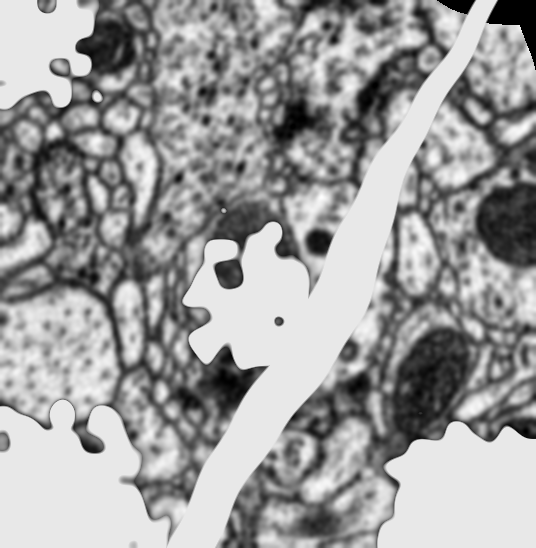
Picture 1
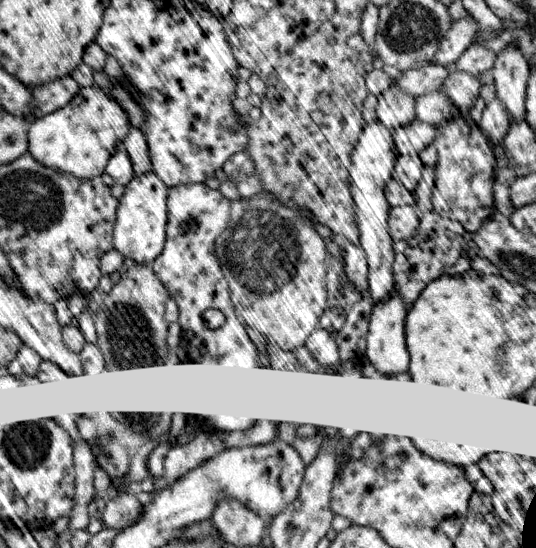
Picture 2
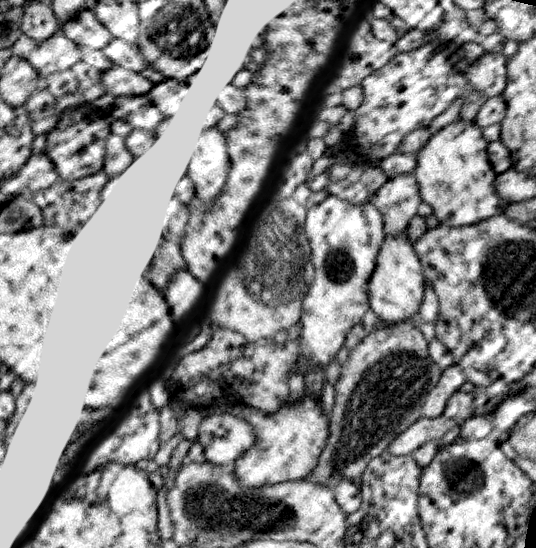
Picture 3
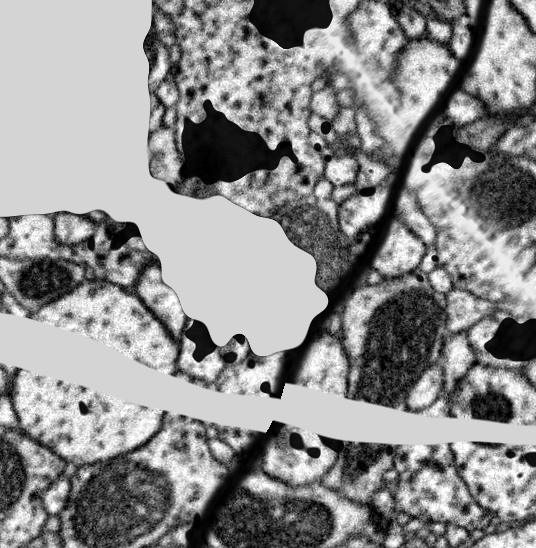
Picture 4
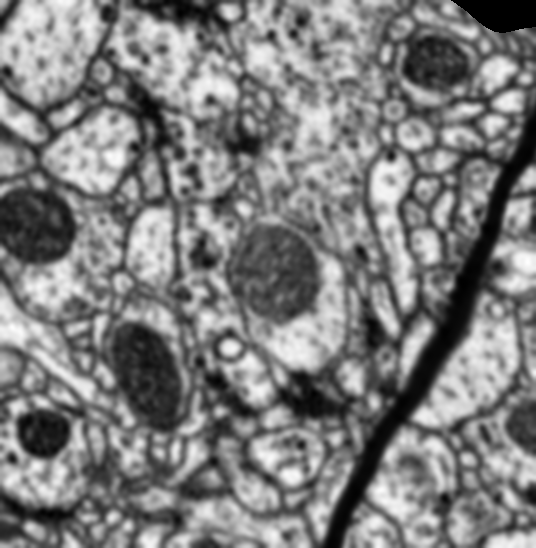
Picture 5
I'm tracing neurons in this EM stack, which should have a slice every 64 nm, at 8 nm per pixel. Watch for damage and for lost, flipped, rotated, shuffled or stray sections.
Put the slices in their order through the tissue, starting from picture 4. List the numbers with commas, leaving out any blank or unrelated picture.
4, 3, 1, 5, 2

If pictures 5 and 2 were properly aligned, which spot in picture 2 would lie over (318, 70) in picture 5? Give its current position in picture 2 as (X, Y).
(308, 51)

